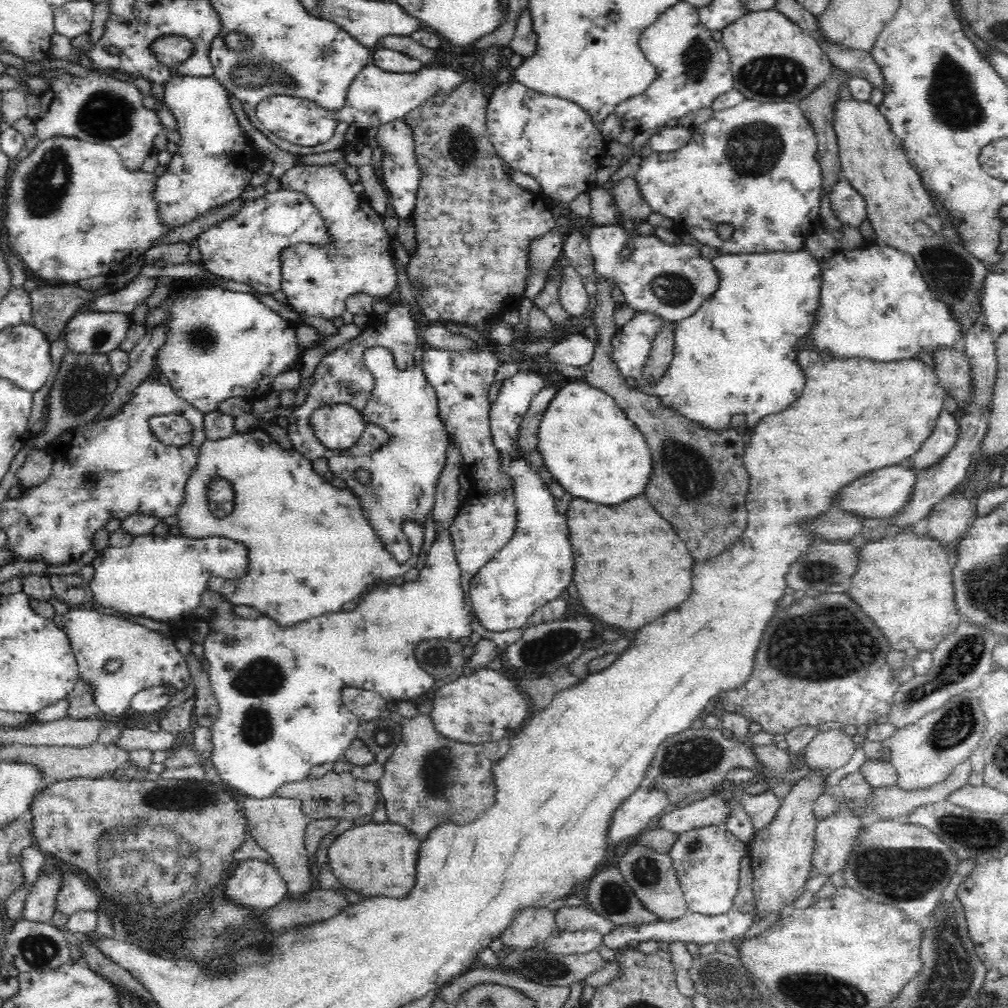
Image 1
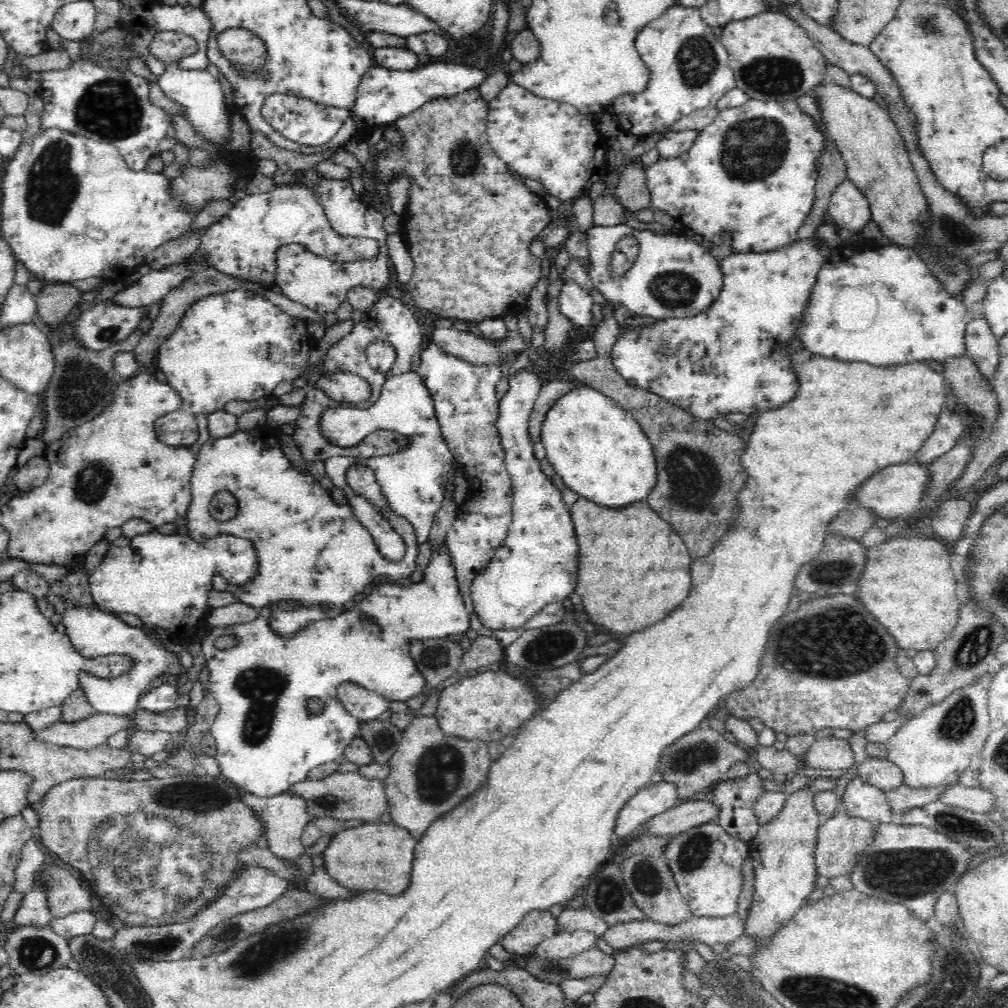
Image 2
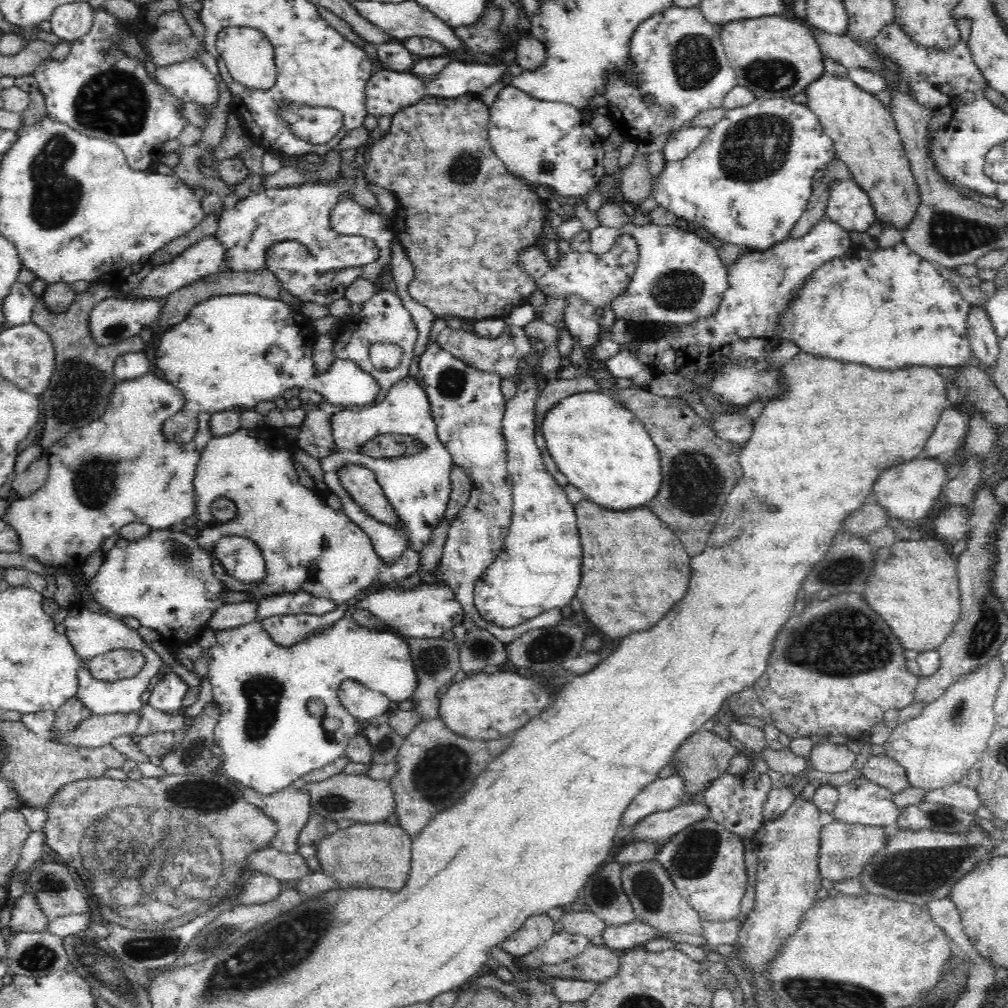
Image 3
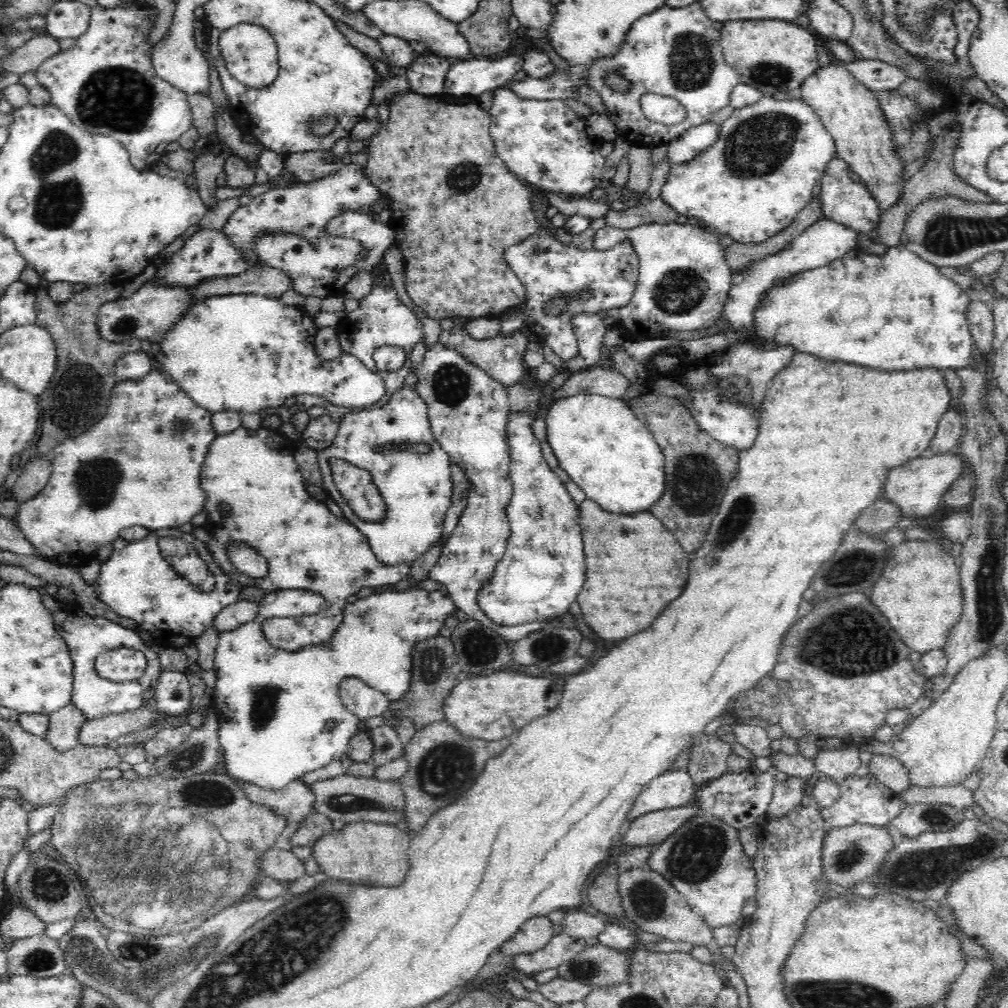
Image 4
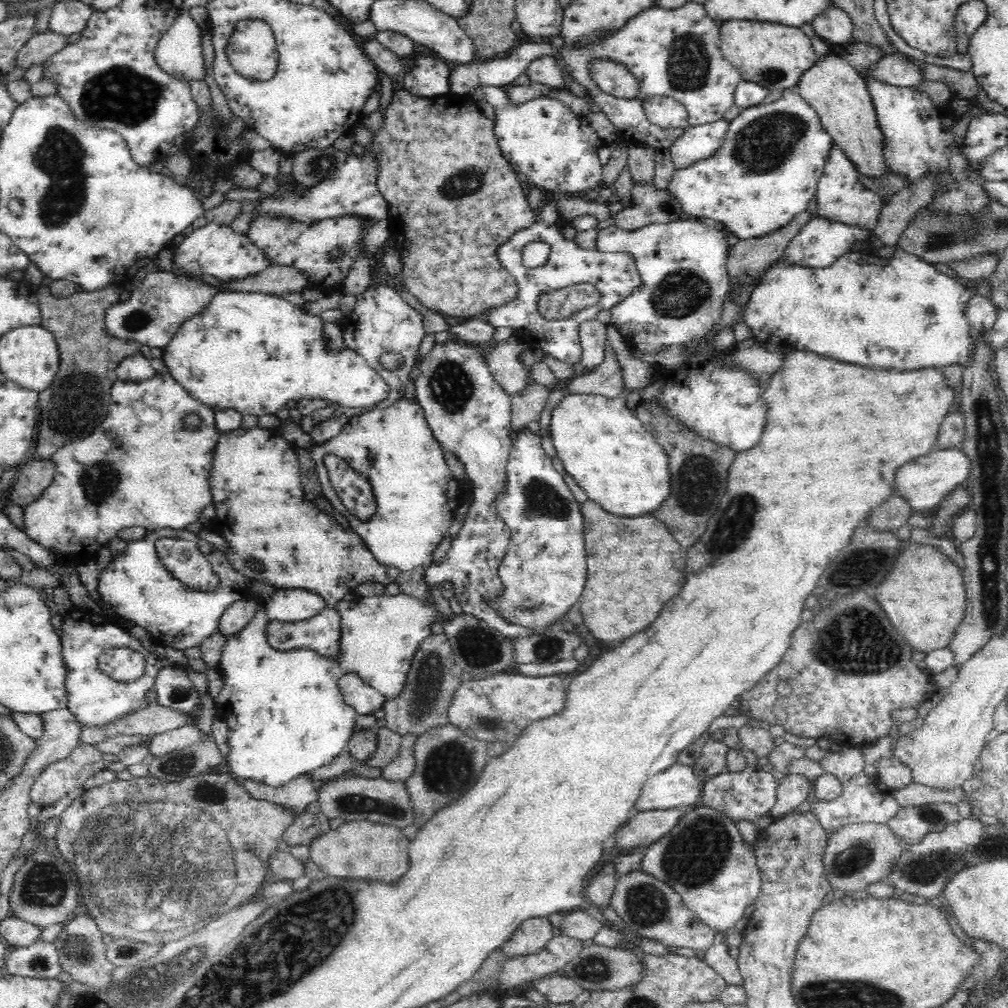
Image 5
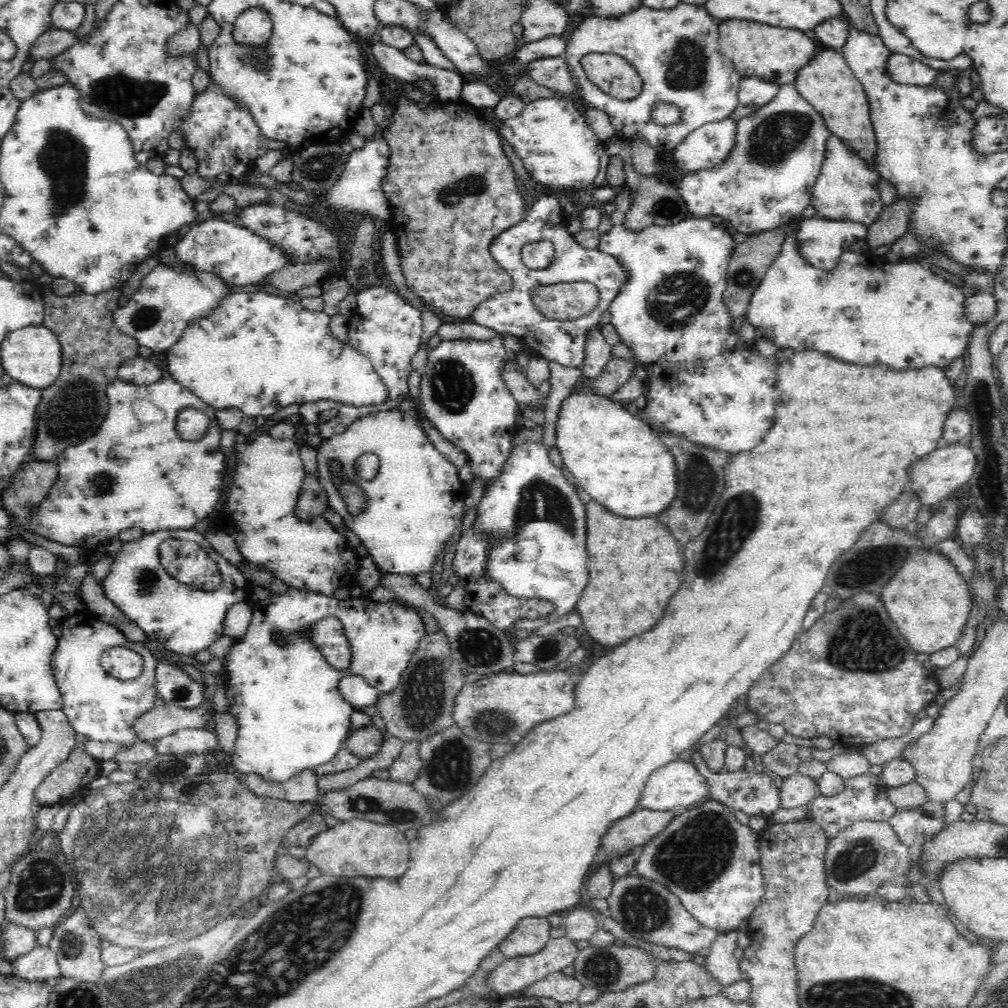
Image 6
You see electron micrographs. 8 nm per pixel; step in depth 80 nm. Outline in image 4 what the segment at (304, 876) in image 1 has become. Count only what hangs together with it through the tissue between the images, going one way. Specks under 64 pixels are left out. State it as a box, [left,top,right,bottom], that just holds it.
[242,779,315,851]

